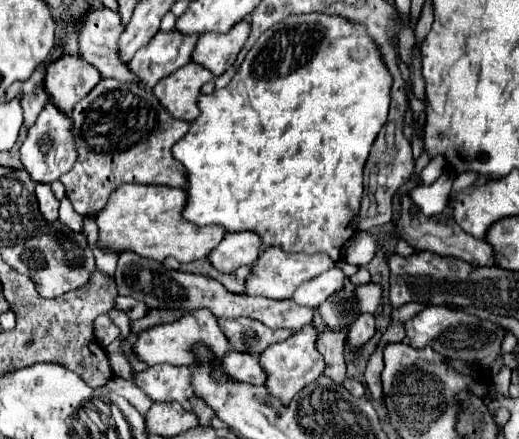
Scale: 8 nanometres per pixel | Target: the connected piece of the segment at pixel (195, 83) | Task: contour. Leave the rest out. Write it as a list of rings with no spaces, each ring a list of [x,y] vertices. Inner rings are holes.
[[[188,63],[172,75],[160,79],[154,87],[154,95],[176,119],[194,121],[200,115],[200,87],[212,79],[214,75],[202,65]]]

